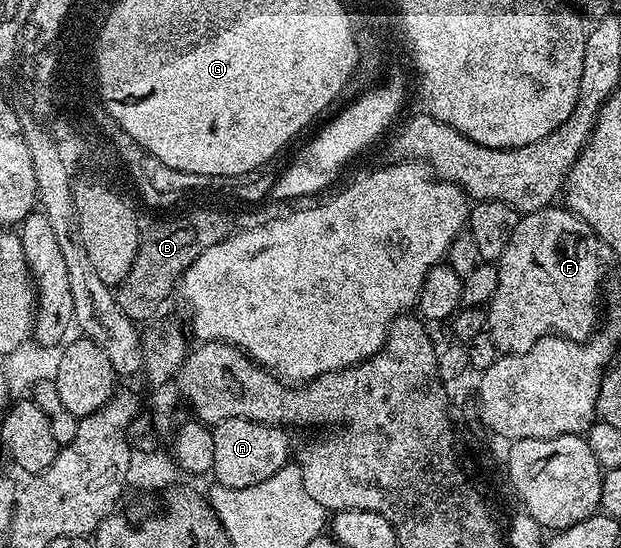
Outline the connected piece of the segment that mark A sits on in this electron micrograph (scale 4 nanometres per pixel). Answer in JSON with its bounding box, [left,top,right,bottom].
[210,418,293,488]

